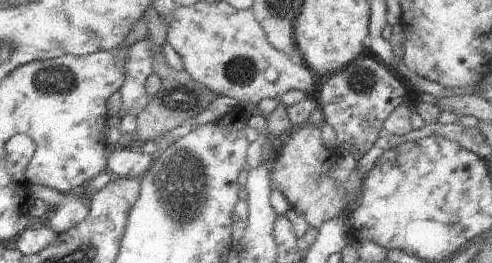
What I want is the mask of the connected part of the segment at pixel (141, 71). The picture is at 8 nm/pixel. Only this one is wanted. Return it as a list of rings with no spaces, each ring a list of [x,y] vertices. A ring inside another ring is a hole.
[[[149,37],[128,47],[125,57],[125,80],[119,89],[123,103],[122,110],[118,113],[120,118],[126,114],[137,116],[140,110],[148,105],[150,97],[145,83],[153,73],[151,62],[154,52]]]

